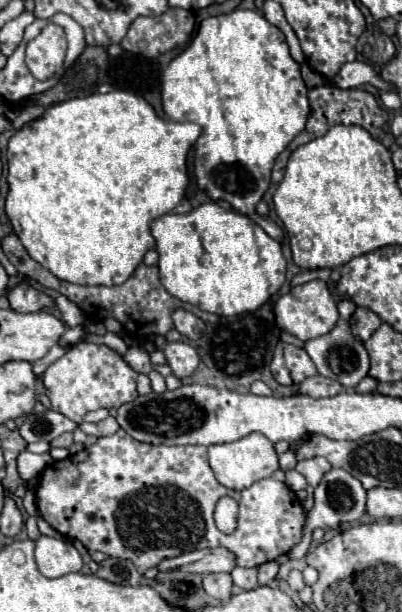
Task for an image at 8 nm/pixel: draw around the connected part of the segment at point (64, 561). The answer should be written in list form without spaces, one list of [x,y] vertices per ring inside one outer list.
[[[41,536],[39,540],[35,540],[35,562],[39,572],[47,578],[59,578],[83,568],[81,554],[71,542],[49,536]]]

